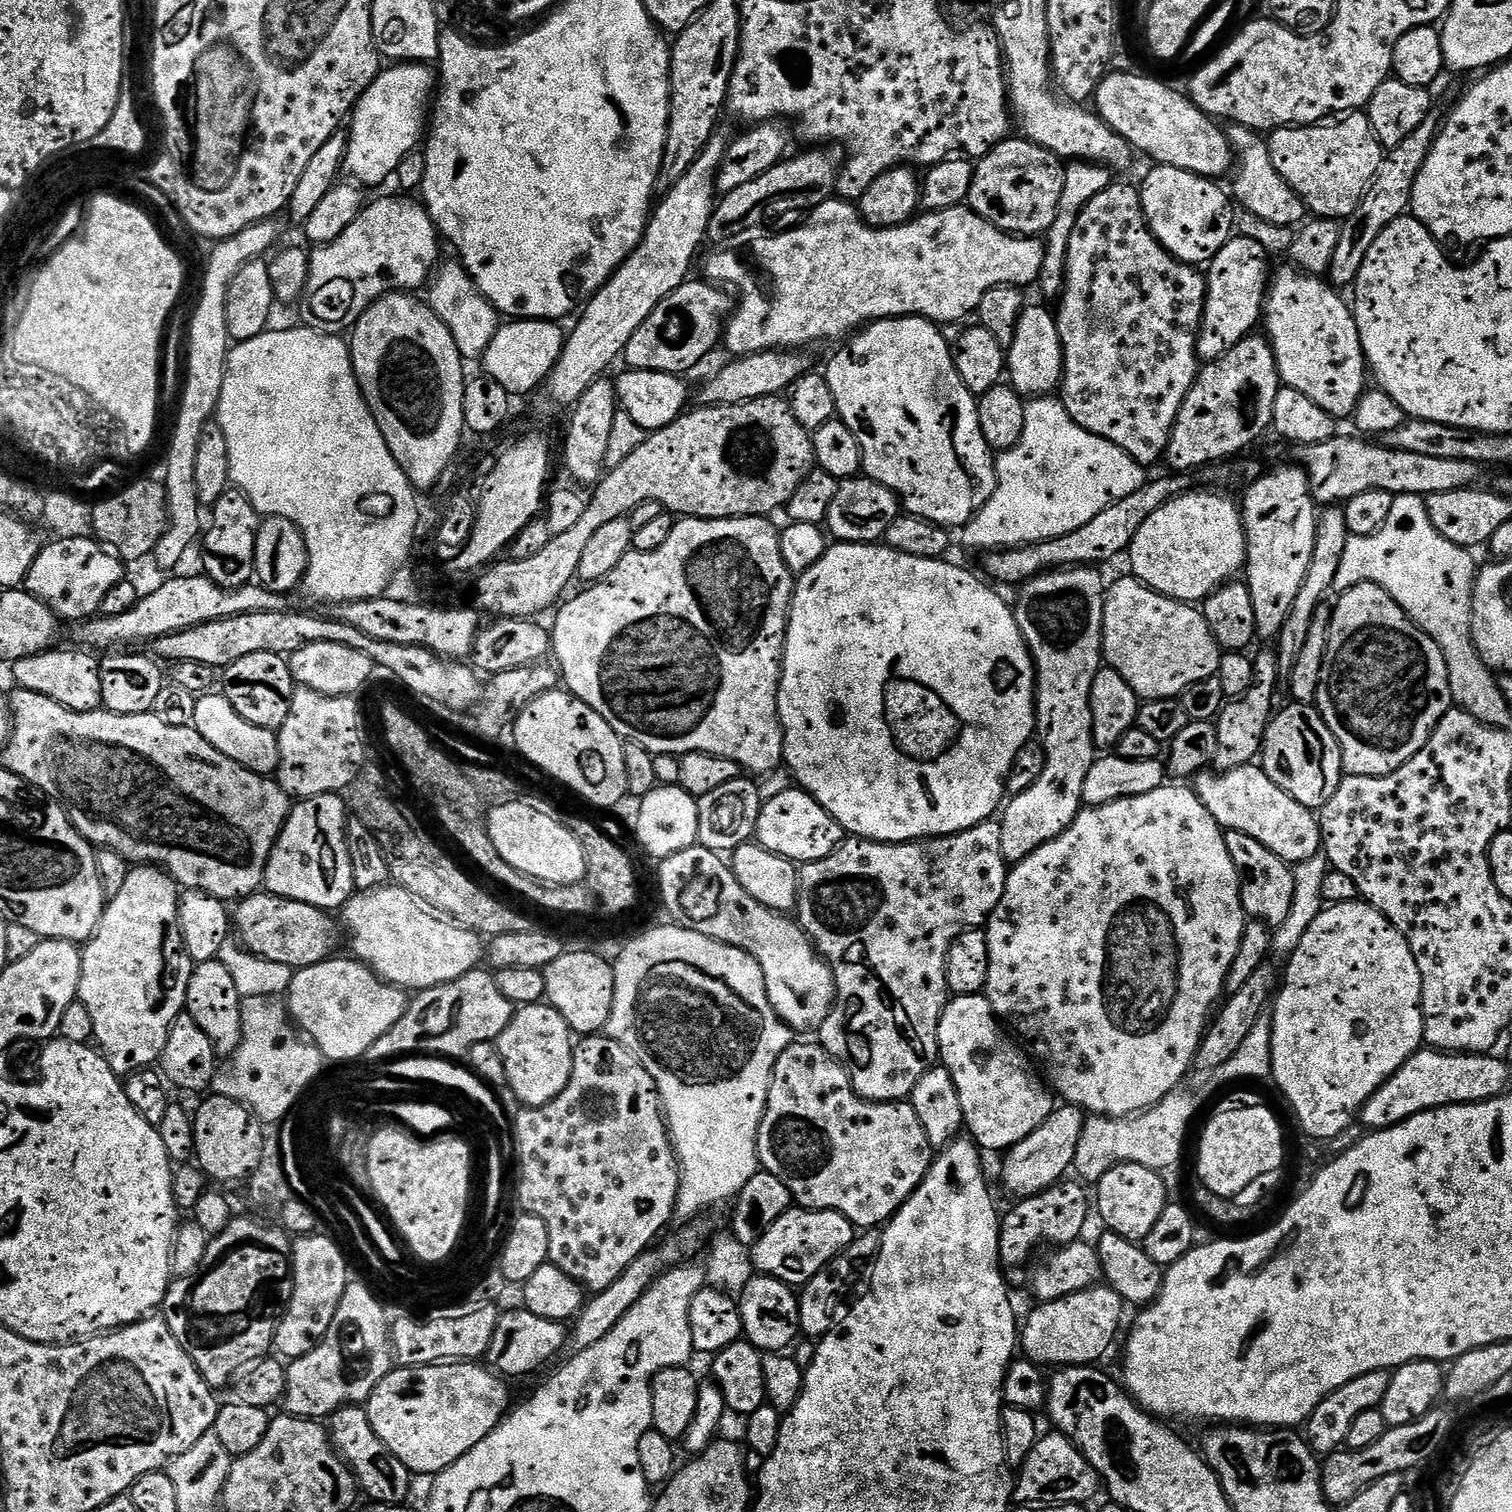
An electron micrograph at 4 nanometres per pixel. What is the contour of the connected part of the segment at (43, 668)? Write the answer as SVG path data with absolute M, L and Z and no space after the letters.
M39 652L15 661L11 665L12 676L19 687L34 690L34 694L46 694L62 706L75 712L95 712L102 705L102 678L100 660L88 652Z

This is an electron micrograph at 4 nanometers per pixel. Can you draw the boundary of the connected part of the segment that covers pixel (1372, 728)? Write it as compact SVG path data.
M1370 583L1359 584L1350 590L1339 593L1337 600L1340 601L1332 608L1332 625L1328 627L1328 649L1324 659L1324 675L1320 677L1320 689L1316 692L1314 703L1319 708L1326 726L1330 726L1334 738L1340 743L1340 749L1344 755L1344 770L1347 775L1388 776L1403 766L1407 760L1414 758L1414 754L1418 754L1418 750L1422 750L1422 746L1426 746L1430 734L1436 729L1440 719L1446 715L1449 708L1453 707L1446 658L1440 647L1434 642L1434 638L1425 634L1404 613L1402 606L1398 606L1398 602L1394 602L1394 598L1390 598L1390 594L1386 594L1386 590L1382 590L1382 586Z

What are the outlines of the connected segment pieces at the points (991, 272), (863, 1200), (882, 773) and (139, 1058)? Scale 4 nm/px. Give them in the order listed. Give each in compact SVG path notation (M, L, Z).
M833 198L822 202L807 219L797 224L795 228L780 230L777 233L777 236L760 236L757 240L742 245L741 248L732 248L736 246L717 247L720 249L710 253L708 261L704 264L705 273L703 272L703 275L711 283L717 286L727 286L738 297L738 303L722 332L723 347L728 347L732 351L733 357L749 356L755 352L771 352L773 350L804 350L809 347L807 344L816 344L819 340L832 340L835 336L845 335L844 337L847 337L853 330L859 329L869 322L897 316L922 316L925 320L931 320L940 326L955 320L969 319L979 309L982 294L986 294L986 290L1003 284L1035 285L1040 279L1045 246L1043 239L1014 236L1011 232L1003 232L998 226L986 222L986 218L982 218L967 206L947 208L941 212L924 212L897 228L871 228L861 218L859 207L843 198Z
M794 1042L777 1058L766 1110L756 1137L758 1138L761 1169L774 1174L774 1178L782 1178L782 1182L786 1182L786 1190L790 1190L793 1201L799 1207L813 1208L816 1212L840 1212L860 1230L876 1230L887 1225L888 1221L896 1215L896 1211L908 1201L914 1194L914 1190L924 1181L924 1175L928 1173L928 1167L932 1165L934 1159L934 1149L930 1146L930 1142L926 1138L926 1130L922 1130L922 1122L918 1122L918 1114L914 1114L911 1103L898 1100L863 1100L854 1090L852 1079L848 1077L848 1072L844 1069L843 1064L835 1060L816 1042L812 1042L812 1044Z
M833 543L810 566L810 570L799 573L792 593L792 609L788 612L788 633L784 639L784 662L780 670L780 693L778 694L778 710L780 711L780 725L784 727L784 758L790 771L796 775L795 783L813 796L841 826L849 837L861 840L877 840L883 844L905 844L908 840L931 840L933 836L949 836L958 834L962 830L970 830L978 826L983 820L991 820L1001 811L1008 791L1008 775L1012 772L1014 758L1018 758L1018 750L1026 746L1026 742L1033 739L1036 732L1036 663L1032 660L1032 651L1024 640L1022 630L1016 621L1014 608L1006 606L992 589L992 584L985 582L979 575L967 572L956 564L948 564L947 559L927 560L914 558L910 554L902 554L898 550L889 548L883 543L874 544L845 544Z
M136 866L126 874L126 883L122 890L114 894L104 905L104 913L94 930L92 937L83 945L80 953L80 991L78 993L79 1003L90 1010L90 1018L94 1021L94 1040L99 1051L106 1057L109 1066L115 1070L116 1075L126 1078L131 1072L137 1072L143 1068L153 1067L163 1057L166 1050L166 1038L170 1038L170 1026L181 1012L185 1011L188 1003L188 987L194 967L188 951L184 949L184 939L180 933L178 922L178 906L180 905L181 889L175 880L160 866Z

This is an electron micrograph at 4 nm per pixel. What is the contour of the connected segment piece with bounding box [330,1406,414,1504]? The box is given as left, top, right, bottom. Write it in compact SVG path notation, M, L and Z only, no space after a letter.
M345 1406L333 1412L330 1417L330 1439L337 1454L356 1475L359 1491L363 1495L365 1492L369 1501L378 1504L404 1504L407 1501L407 1496L412 1492L413 1473L402 1466L402 1462L390 1454L386 1442L374 1434L374 1426L370 1426L370 1418L363 1407Z

